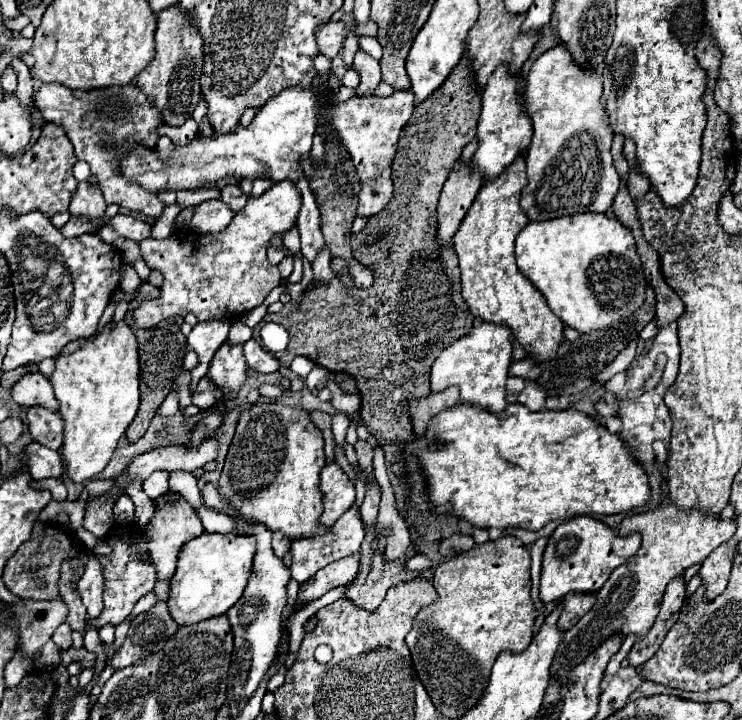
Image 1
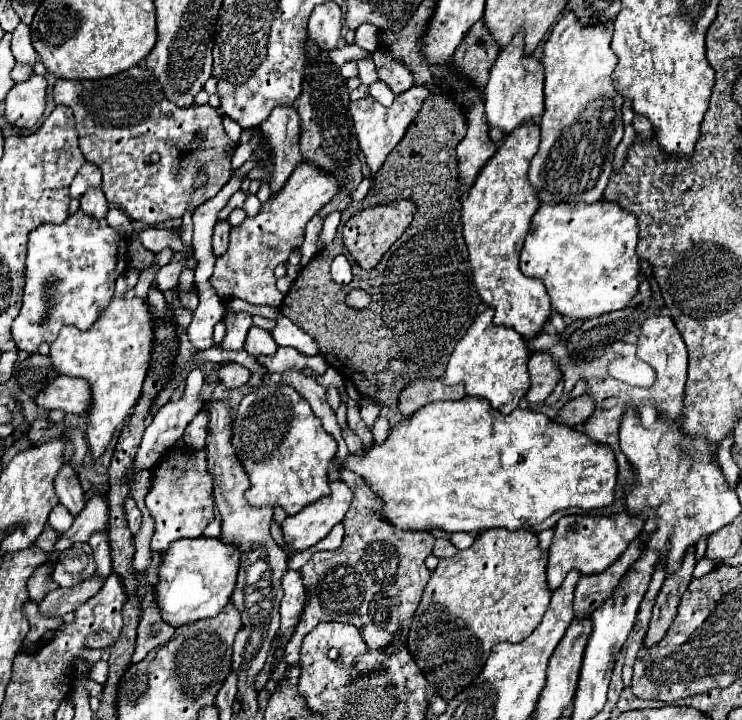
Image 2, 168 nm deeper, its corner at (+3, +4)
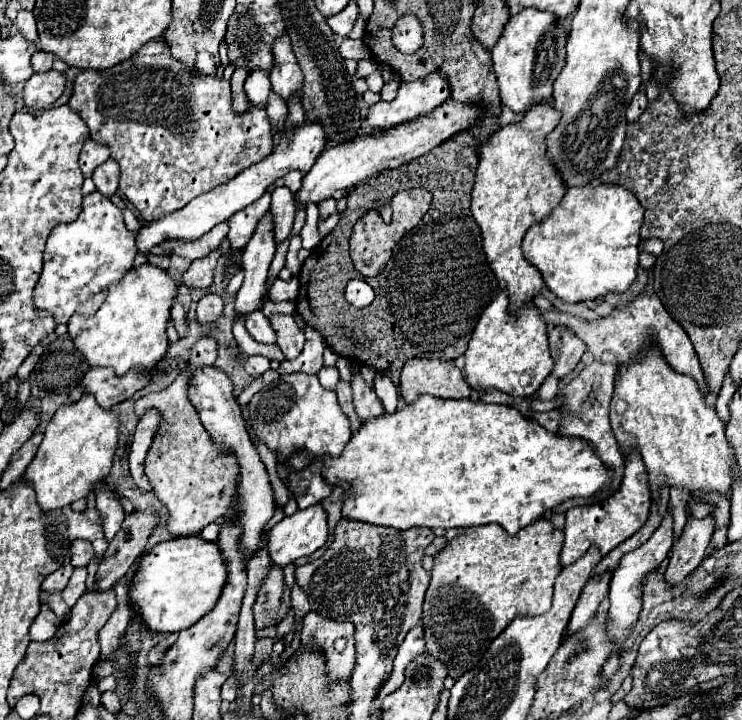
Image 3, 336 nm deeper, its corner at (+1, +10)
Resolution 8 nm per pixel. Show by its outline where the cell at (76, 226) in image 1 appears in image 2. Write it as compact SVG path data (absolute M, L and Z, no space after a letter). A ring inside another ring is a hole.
M101 186L87 188L85 196L81 196L81 210L83 212L91 212L91 216L105 218L107 210L109 210L109 202L107 202Z

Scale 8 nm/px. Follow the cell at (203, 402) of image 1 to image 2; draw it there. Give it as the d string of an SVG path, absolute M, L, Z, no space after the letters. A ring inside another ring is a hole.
M225 364L219 372L211 374L211 380L219 380L227 388L239 388L245 386L251 378L251 372L241 364Z

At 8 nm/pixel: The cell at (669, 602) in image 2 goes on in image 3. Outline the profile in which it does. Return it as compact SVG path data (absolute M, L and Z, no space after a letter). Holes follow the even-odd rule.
M707 516L703 520L687 520L685 530L675 542L673 552L669 556L669 566L665 570L667 582L683 582L683 578L687 578L687 574L691 574L691 570L701 564L713 536L713 528L713 516Z

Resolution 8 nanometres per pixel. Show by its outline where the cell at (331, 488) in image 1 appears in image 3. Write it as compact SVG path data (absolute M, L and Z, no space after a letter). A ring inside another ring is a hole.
M317 502L315 506L309 506L305 510L297 510L293 516L285 516L279 524L275 524L271 528L271 532L269 532L269 556L271 556L273 564L287 566L289 562L295 562L301 556L313 554L327 540L329 540L327 512L323 508L323 502Z

